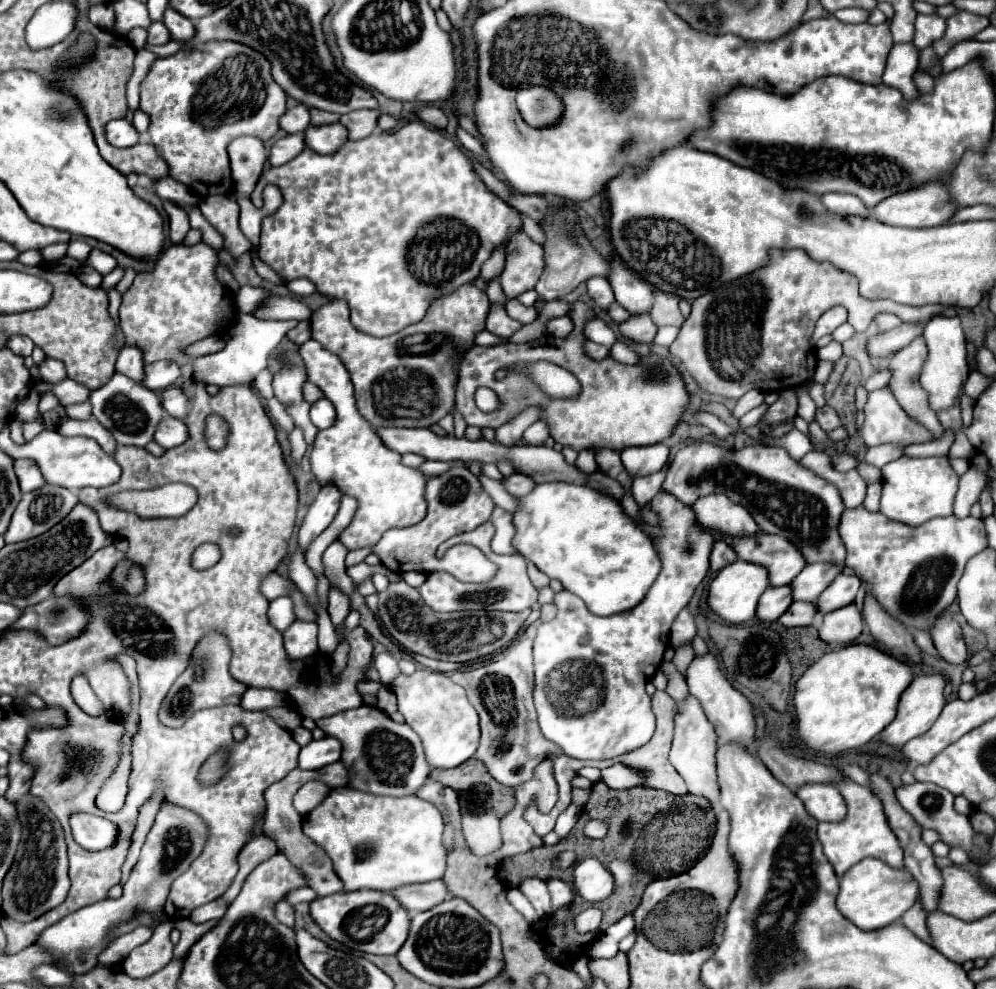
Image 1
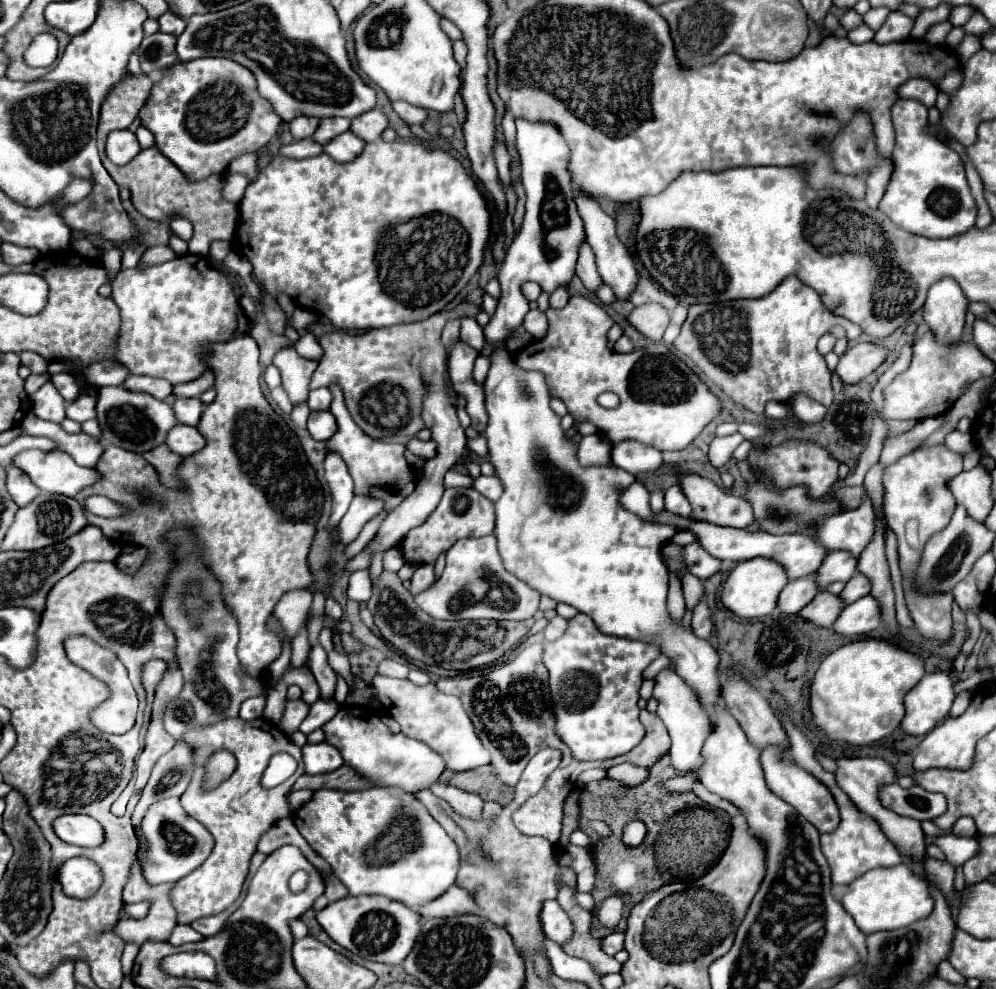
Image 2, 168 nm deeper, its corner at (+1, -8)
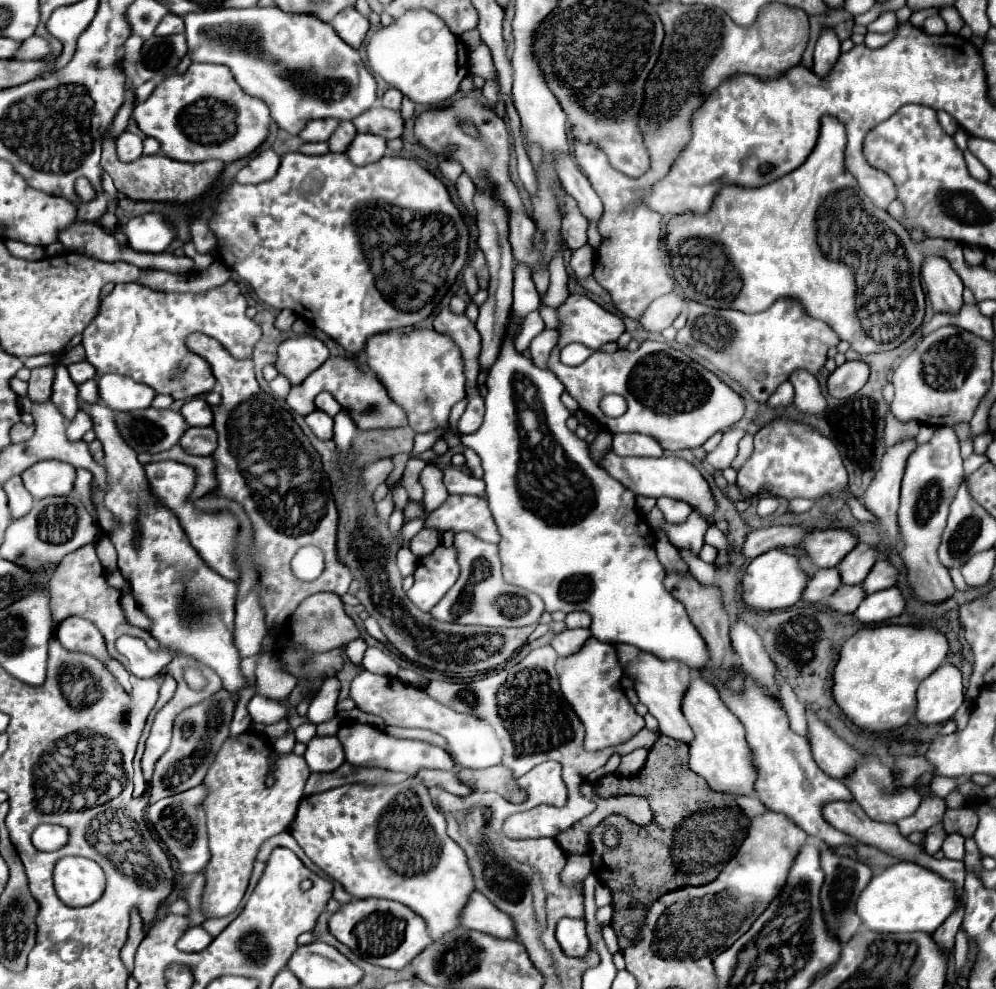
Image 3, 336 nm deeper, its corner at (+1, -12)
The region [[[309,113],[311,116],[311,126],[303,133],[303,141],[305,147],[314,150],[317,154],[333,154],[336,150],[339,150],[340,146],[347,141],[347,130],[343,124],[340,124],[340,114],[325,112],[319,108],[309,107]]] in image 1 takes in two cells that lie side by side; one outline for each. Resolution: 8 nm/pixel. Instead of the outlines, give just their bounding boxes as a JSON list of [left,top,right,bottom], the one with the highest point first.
[[309,107,341,126],[303,121,347,154]]

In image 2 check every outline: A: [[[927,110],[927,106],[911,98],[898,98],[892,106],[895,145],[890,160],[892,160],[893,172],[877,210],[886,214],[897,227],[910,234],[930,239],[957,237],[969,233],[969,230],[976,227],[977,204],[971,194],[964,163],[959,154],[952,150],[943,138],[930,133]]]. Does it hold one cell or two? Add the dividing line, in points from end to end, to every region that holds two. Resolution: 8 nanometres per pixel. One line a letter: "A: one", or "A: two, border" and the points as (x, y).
A: one

